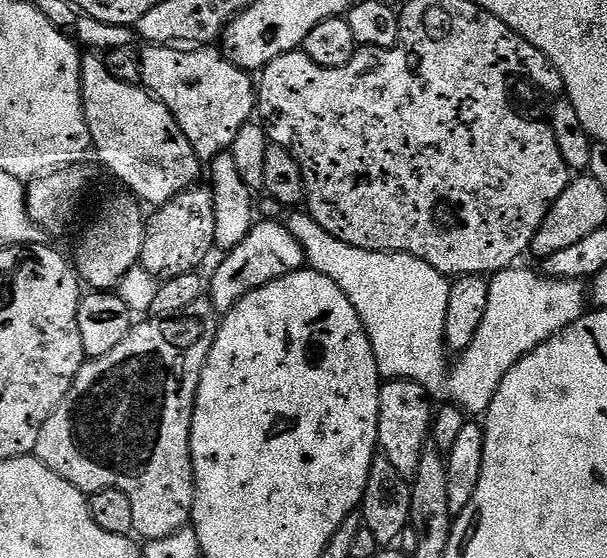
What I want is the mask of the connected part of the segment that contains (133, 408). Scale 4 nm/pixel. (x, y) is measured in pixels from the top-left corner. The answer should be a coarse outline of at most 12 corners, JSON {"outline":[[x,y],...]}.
{"outline":[[218,312],[137,321],[34,451],[134,531],[192,521],[192,409]]}

